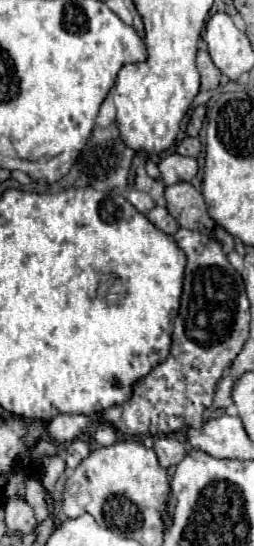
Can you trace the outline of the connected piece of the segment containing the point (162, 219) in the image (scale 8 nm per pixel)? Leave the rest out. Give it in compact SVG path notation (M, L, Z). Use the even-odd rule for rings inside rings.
M154 207L154 209L150 209L150 211L146 213L146 217L148 217L158 229L162 229L162 231L168 233L168 235L174 235L174 233L178 231L176 219L174 219L164 207Z

